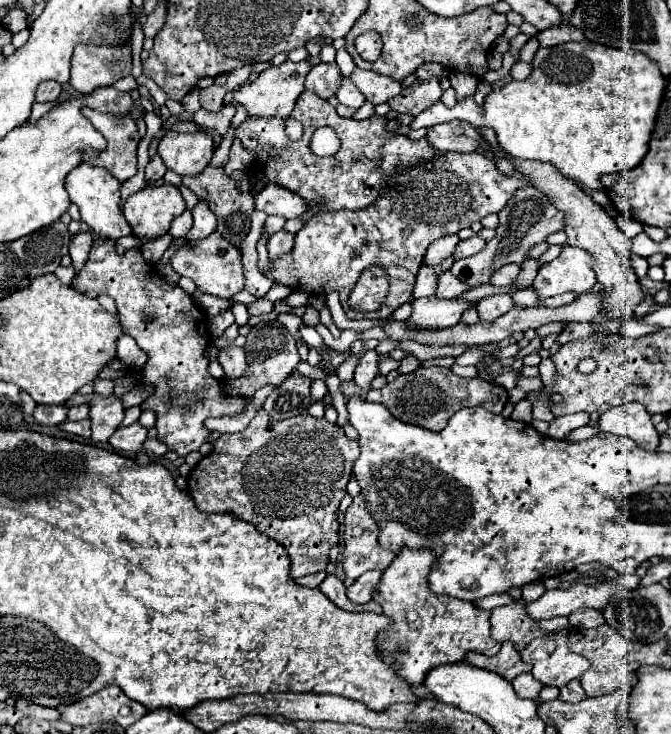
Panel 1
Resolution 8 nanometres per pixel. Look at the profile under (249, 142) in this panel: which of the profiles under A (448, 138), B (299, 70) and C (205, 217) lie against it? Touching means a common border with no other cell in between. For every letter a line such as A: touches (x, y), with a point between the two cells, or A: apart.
A: touches (430, 144)
B: touches (267, 116)
C: apart

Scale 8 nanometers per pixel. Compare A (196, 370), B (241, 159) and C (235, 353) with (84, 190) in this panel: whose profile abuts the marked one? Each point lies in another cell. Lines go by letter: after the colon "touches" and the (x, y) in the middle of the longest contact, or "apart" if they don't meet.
A: touches (106, 238)
B: apart
C: apart

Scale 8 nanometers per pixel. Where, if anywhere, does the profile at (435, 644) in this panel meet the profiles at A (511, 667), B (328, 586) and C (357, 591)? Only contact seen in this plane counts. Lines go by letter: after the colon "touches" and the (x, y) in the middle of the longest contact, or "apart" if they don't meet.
A: touches (483, 653)
B: touches (379, 605)
C: touches (377, 585)

